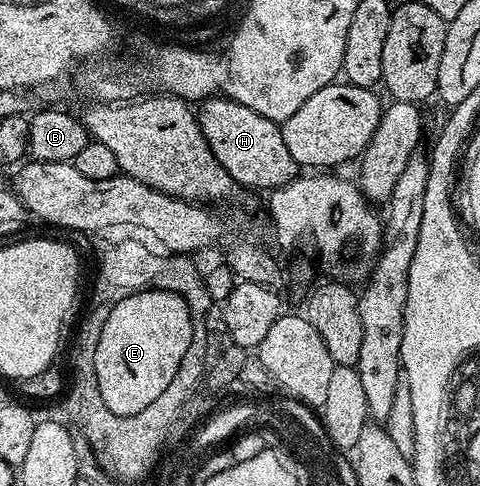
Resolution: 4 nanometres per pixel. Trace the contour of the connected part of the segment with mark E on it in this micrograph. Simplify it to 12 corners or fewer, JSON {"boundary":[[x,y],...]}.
{"boundary":[[145,290],[101,319],[96,384],[143,406],[184,360],[186,301]]}

